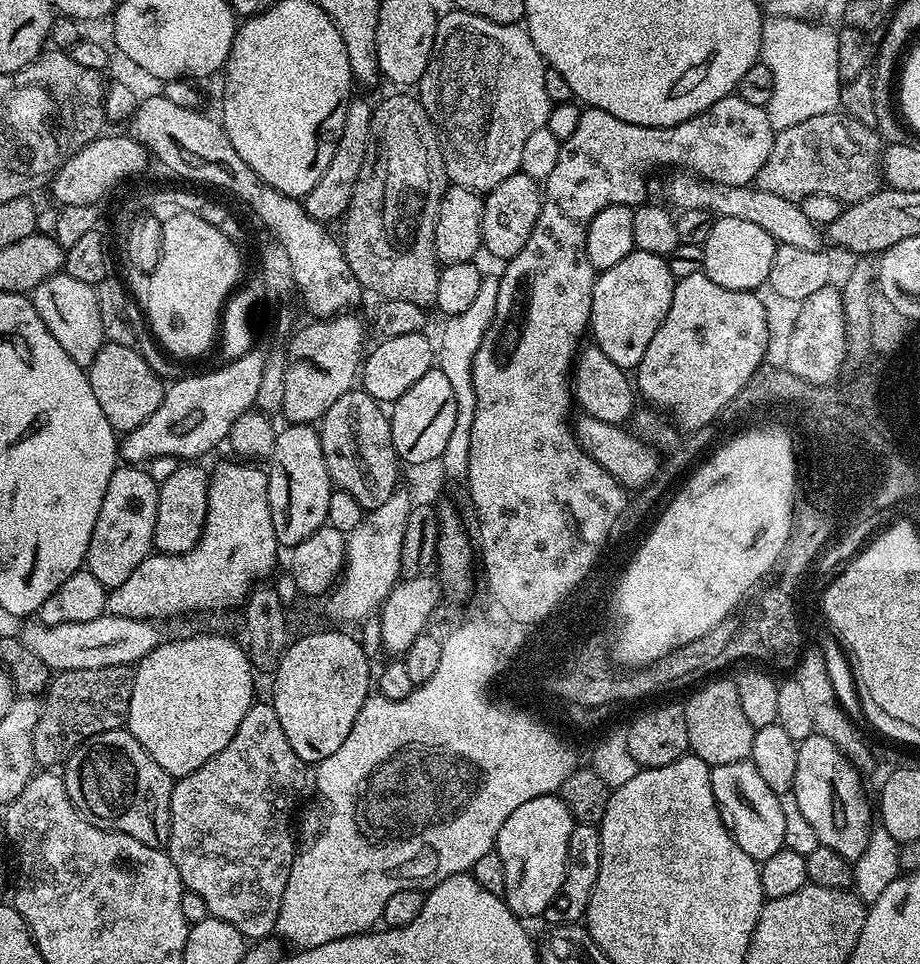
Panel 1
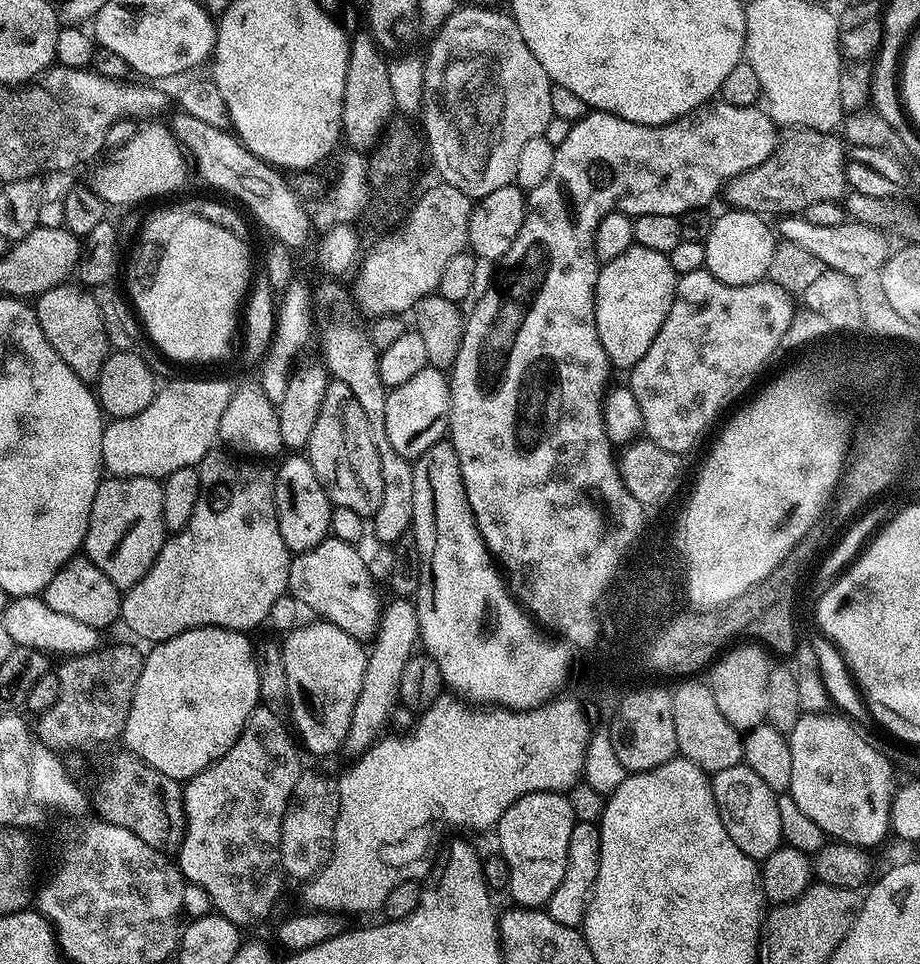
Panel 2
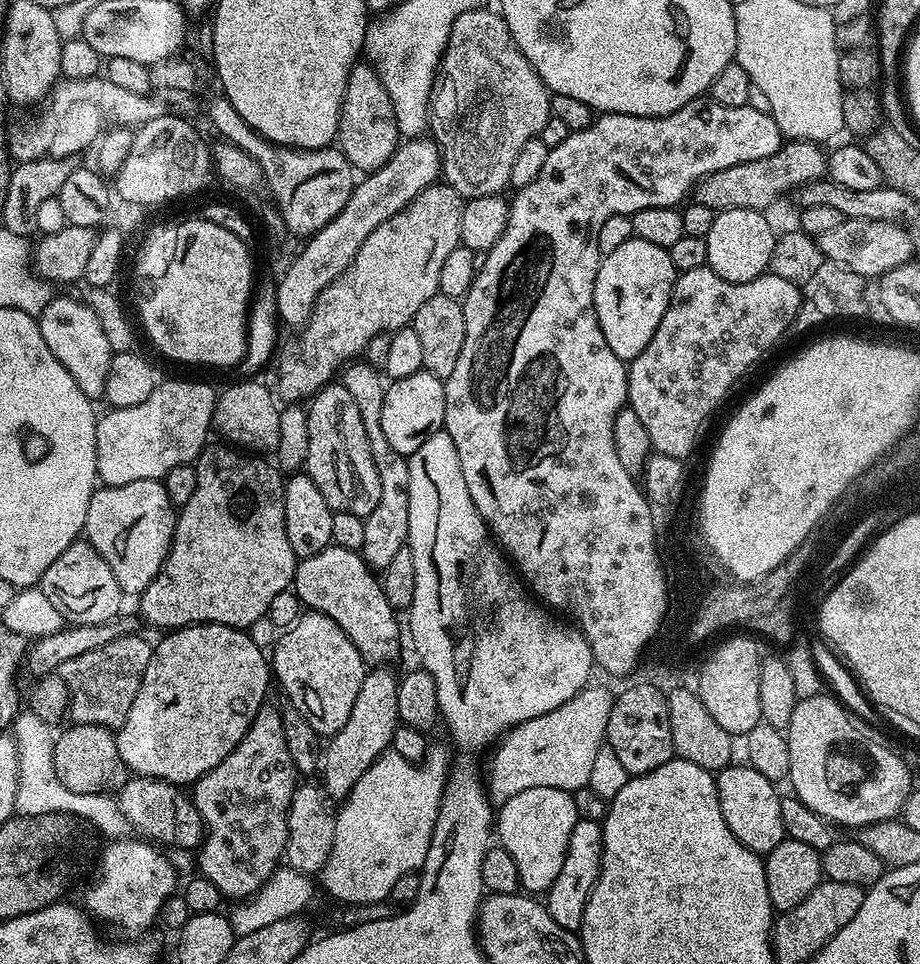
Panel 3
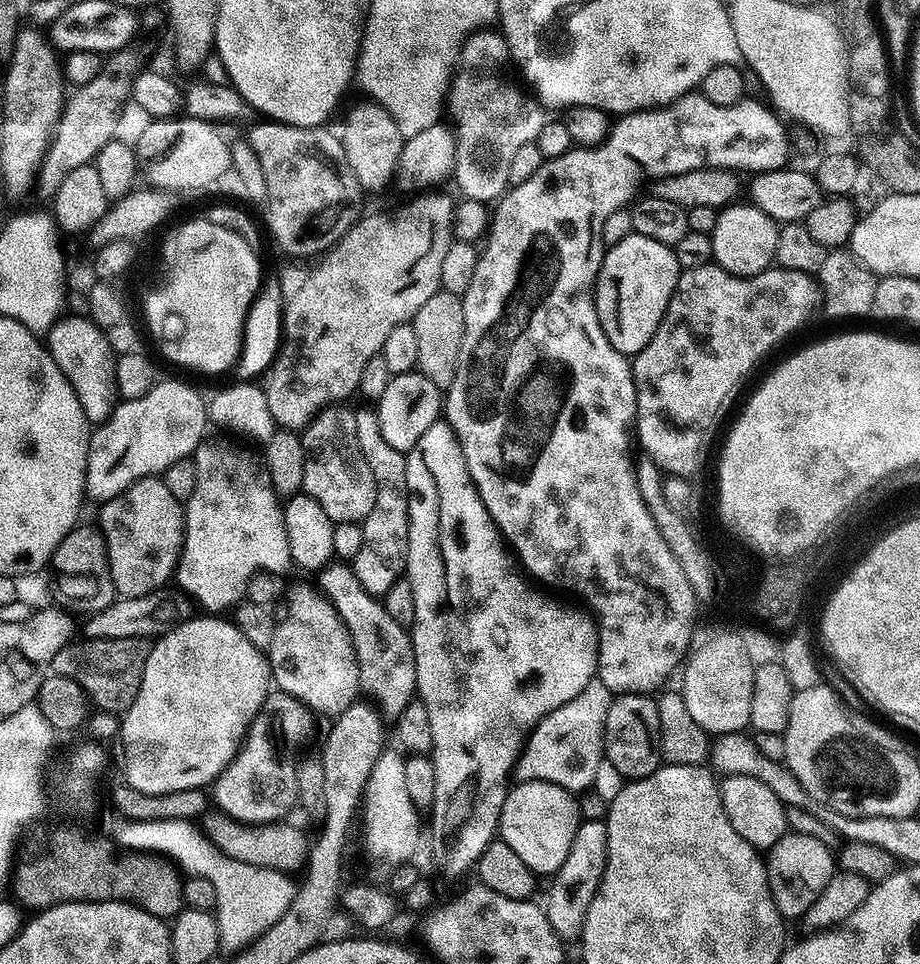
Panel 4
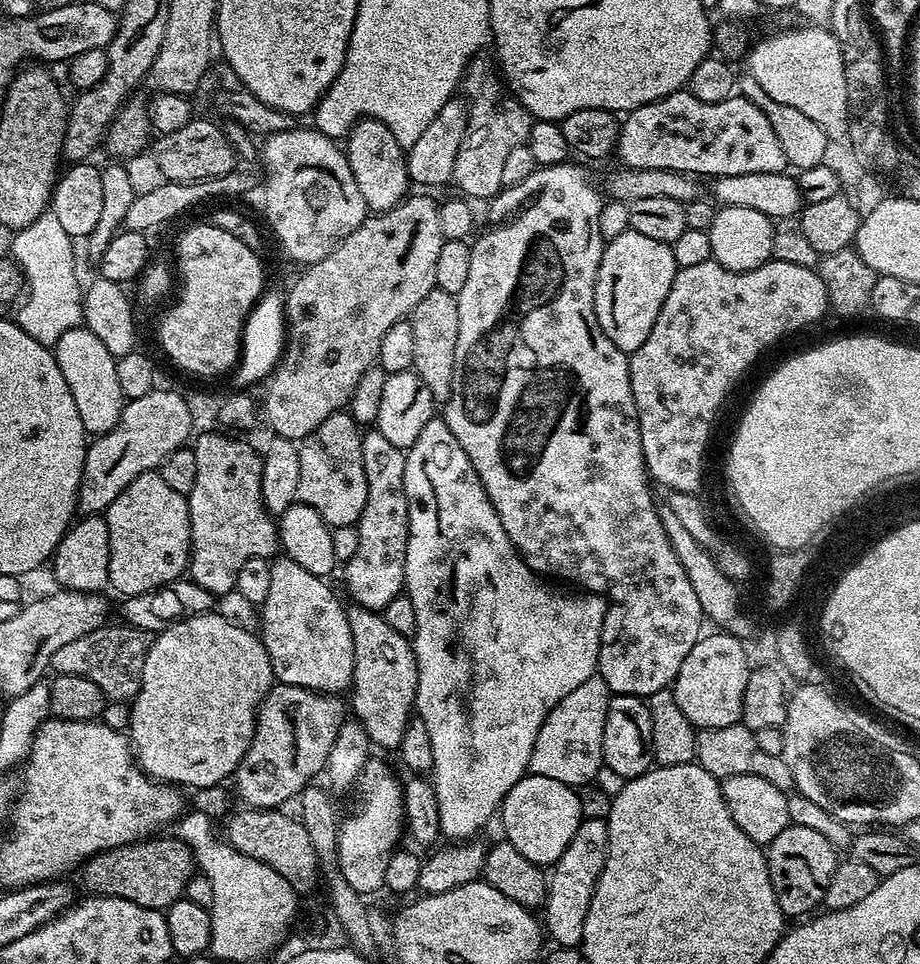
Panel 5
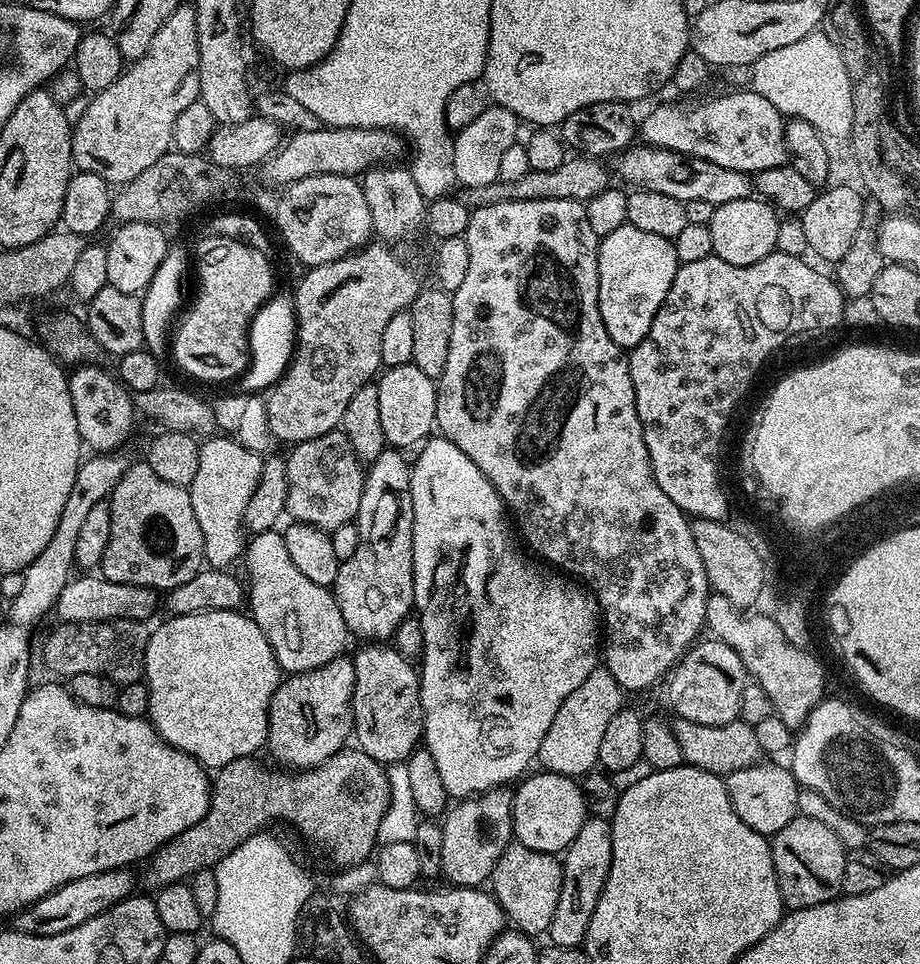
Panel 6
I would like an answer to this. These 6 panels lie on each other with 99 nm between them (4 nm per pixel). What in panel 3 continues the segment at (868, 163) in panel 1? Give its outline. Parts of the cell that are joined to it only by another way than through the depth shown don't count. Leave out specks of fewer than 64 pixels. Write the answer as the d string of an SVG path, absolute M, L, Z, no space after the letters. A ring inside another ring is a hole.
M788 140L781 143L780 149L770 158L758 158L754 162L742 162L738 166L726 166L726 170L718 170L714 174L704 177L694 189L695 203L710 206L714 211L726 210L754 210L764 212L768 210L775 200L780 200L788 191L799 189L806 184L812 184L815 180L825 179L828 170L828 158L825 149L819 143L811 140Z

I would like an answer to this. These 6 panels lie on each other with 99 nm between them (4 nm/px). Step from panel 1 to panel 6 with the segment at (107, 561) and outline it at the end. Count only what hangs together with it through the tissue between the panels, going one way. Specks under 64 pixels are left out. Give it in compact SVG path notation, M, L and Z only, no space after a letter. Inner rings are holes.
M146 462L129 463L126 474L122 474L110 497L110 538L98 565L102 575L110 582L119 584L171 590L182 586L182 582L190 582L190 578L194 578L194 574L198 574L205 564L202 526L198 526L198 518L194 518L188 488L174 486L174 482L158 478Z

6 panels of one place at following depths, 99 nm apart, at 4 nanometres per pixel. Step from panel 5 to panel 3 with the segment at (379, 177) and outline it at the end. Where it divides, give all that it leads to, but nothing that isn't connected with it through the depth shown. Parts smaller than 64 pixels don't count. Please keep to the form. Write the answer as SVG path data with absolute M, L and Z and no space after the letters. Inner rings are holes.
M356 63L348 75L340 111L340 151L353 169L360 171L361 168L361 173L367 174L377 172L393 156L401 140L392 99L390 94L386 94L386 86L382 86L382 78L378 78L371 64Z

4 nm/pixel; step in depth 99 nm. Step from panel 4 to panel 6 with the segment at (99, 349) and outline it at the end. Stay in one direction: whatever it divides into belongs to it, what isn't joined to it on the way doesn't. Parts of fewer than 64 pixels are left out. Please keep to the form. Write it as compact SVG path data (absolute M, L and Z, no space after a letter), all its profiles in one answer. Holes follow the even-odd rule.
M80 366L76 373L68 376L70 402L74 402L74 414L78 418L78 434L85 445L92 447L96 454L115 452L123 449L128 435L132 432L132 416L134 417L133 397L120 383L100 366Z

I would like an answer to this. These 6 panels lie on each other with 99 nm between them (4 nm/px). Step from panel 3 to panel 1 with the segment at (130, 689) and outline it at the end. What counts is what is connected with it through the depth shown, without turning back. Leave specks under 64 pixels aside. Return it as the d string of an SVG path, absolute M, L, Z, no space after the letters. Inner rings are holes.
M129 665L98 666L98 670L57 672L43 693L38 726L34 726L34 758L44 770L63 765L68 755L85 740L128 723L133 669Z

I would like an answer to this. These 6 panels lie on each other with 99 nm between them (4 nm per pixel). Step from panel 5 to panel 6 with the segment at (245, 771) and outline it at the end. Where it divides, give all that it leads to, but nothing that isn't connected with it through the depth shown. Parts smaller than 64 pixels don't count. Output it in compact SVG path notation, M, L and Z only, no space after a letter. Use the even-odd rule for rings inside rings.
M347 655L335 656L330 662L318 666L309 672L294 672L287 678L281 679L280 685L276 688L276 693L272 696L272 701L268 704L268 739L266 741L267 751L272 751L272 756L277 760L277 765L288 770L303 770L312 768L316 764L326 762L335 752L341 751L349 743L352 726L352 695L354 694L354 682L356 681L355 663Z

